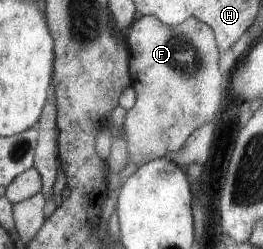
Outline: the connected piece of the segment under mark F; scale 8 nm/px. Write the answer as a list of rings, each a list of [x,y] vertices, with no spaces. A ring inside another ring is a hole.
[[[153,16],[140,17],[127,30],[127,48],[130,49],[131,87],[136,91],[136,104],[126,111],[122,130],[126,133],[127,163],[142,165],[182,149],[200,125],[216,119],[216,113],[222,107],[222,73],[218,67],[216,35],[196,17],[190,17],[176,26],[166,25]]]

